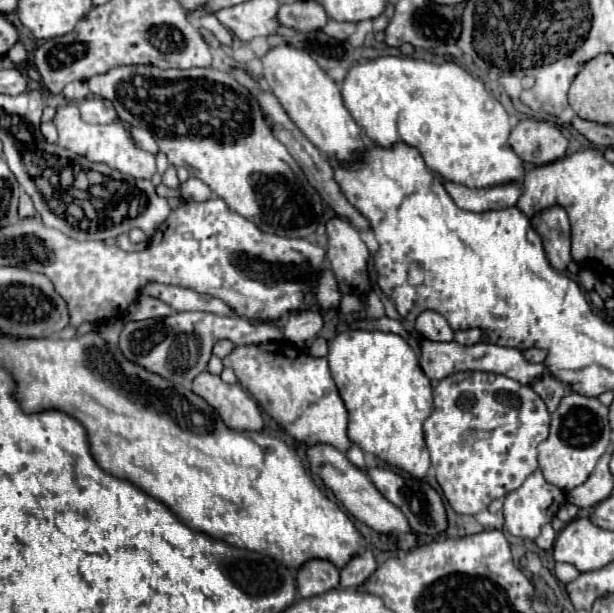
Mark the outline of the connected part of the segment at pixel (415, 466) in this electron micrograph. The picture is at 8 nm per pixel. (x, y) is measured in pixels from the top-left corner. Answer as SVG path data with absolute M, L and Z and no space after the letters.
M344 331L330 341L328 365L332 379L338 385L340 397L350 413L348 437L362 451L372 453L386 463L408 471L412 477L424 477L430 467L430 455L424 443L424 421L432 413L432 385L420 369L418 357L412 347L396 333L382 331Z

